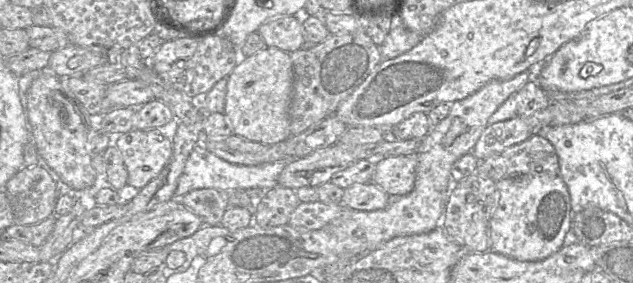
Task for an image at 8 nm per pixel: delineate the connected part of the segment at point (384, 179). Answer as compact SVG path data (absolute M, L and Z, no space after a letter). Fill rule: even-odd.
M416 155L389 156L376 160L372 182L390 197L410 193L416 180Z

